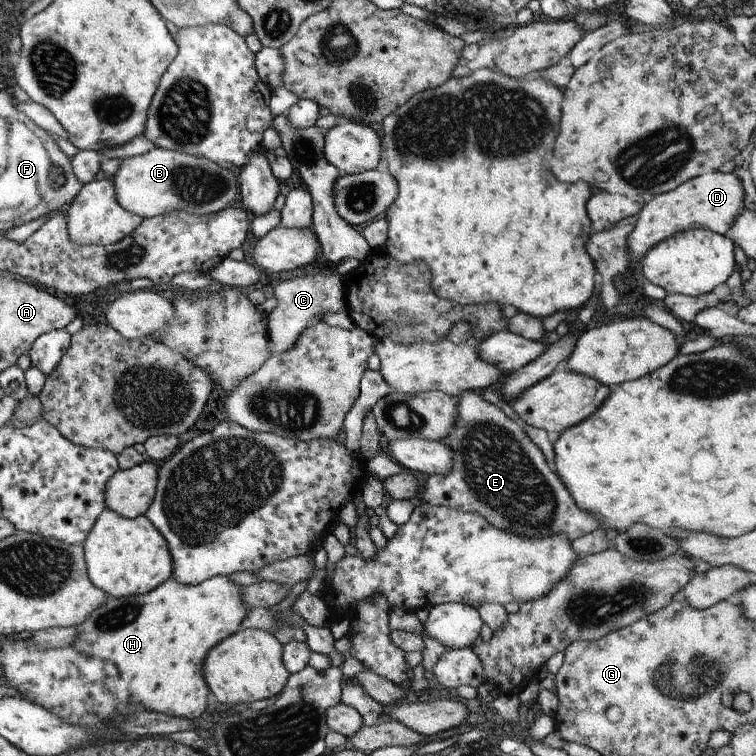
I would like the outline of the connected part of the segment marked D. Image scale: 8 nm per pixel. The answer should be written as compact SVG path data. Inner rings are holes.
M728 169L698 175L678 185L675 190L647 197L627 240L631 262L640 261L655 244L682 231L700 228L726 235L744 208L742 182Z

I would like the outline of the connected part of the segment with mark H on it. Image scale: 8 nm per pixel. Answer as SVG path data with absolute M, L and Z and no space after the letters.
M226 575L209 578L197 585L179 583L179 580L170 577L146 594L110 598L76 627L79 637L70 647L96 662L115 662L119 678L113 680L120 686L119 693L126 695L129 701L138 703L144 710L192 721L193 718L200 718L208 708L211 690L203 673L206 655L213 646L241 629L242 621L250 610L243 601L242 590L242 585Z

